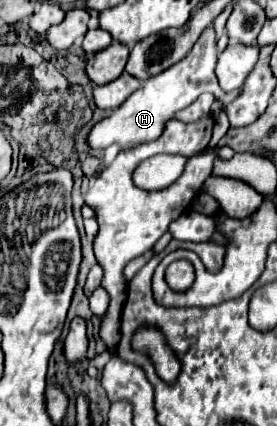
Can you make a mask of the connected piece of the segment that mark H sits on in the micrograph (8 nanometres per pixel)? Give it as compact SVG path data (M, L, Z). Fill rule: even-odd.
M213 27L205 29L203 37L195 43L193 51L179 63L175 63L171 69L165 69L165 73L159 73L151 79L147 79L121 107L117 107L109 117L95 123L87 135L87 145L95 151L107 149L109 145L119 145L121 151L135 149L143 143L151 143L159 139L165 131L165 123L175 117L177 111L189 107L201 93L209 91L215 95L216 100L227 106L237 98L241 88L230 93L223 93L219 87L219 81L215 77L215 63L217 63L217 39Z

